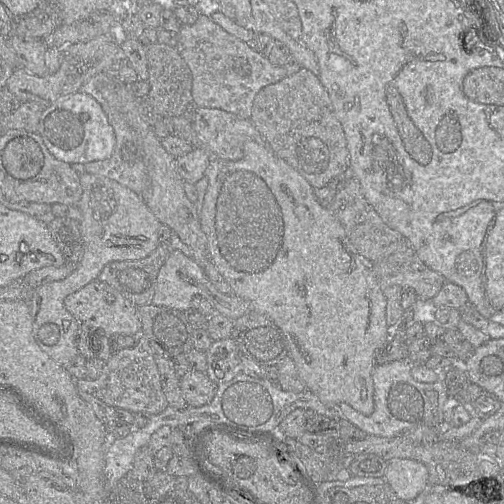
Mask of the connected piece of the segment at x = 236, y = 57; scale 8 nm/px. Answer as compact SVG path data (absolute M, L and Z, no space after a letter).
M201 13L192 25L181 26L177 33L176 49L192 73L193 105L197 108L220 109L232 113L240 119L250 120L254 98L262 88L286 77L286 70L283 66L272 65L265 56L215 23L209 13Z

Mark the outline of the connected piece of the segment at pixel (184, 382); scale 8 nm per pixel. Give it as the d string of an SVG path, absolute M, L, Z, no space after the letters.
M190 371L181 374L180 388L189 407L210 403L217 392L217 385L205 372Z

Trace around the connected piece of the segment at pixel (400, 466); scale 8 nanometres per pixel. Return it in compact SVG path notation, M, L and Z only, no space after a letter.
M392 459L384 475L385 481L403 501L410 502L429 488L426 466L412 459Z

